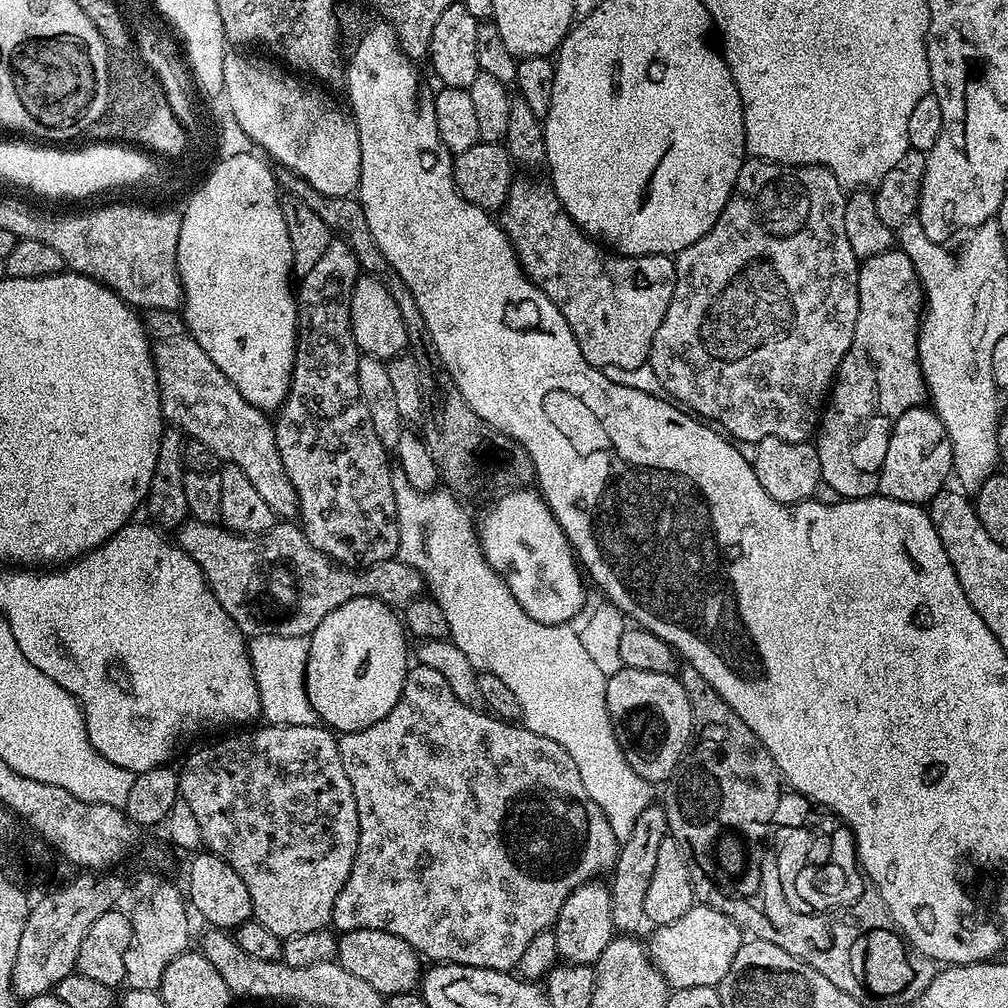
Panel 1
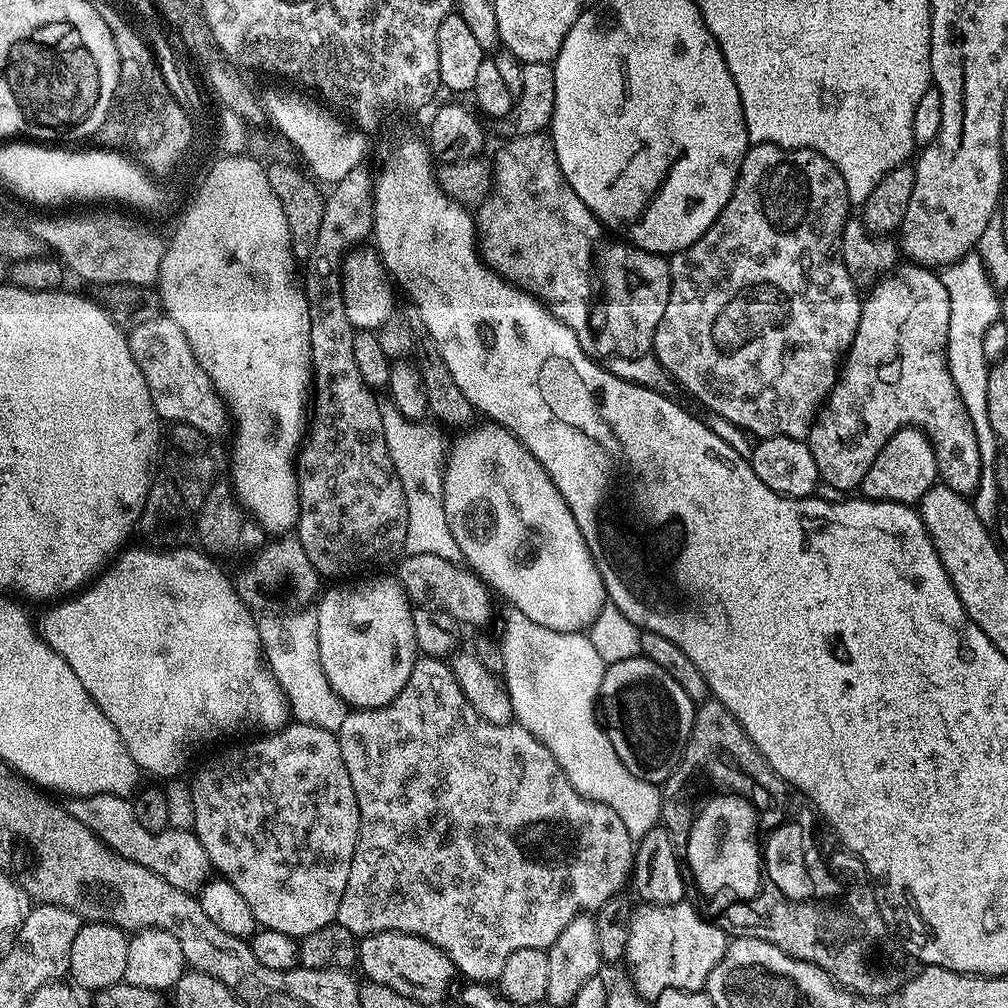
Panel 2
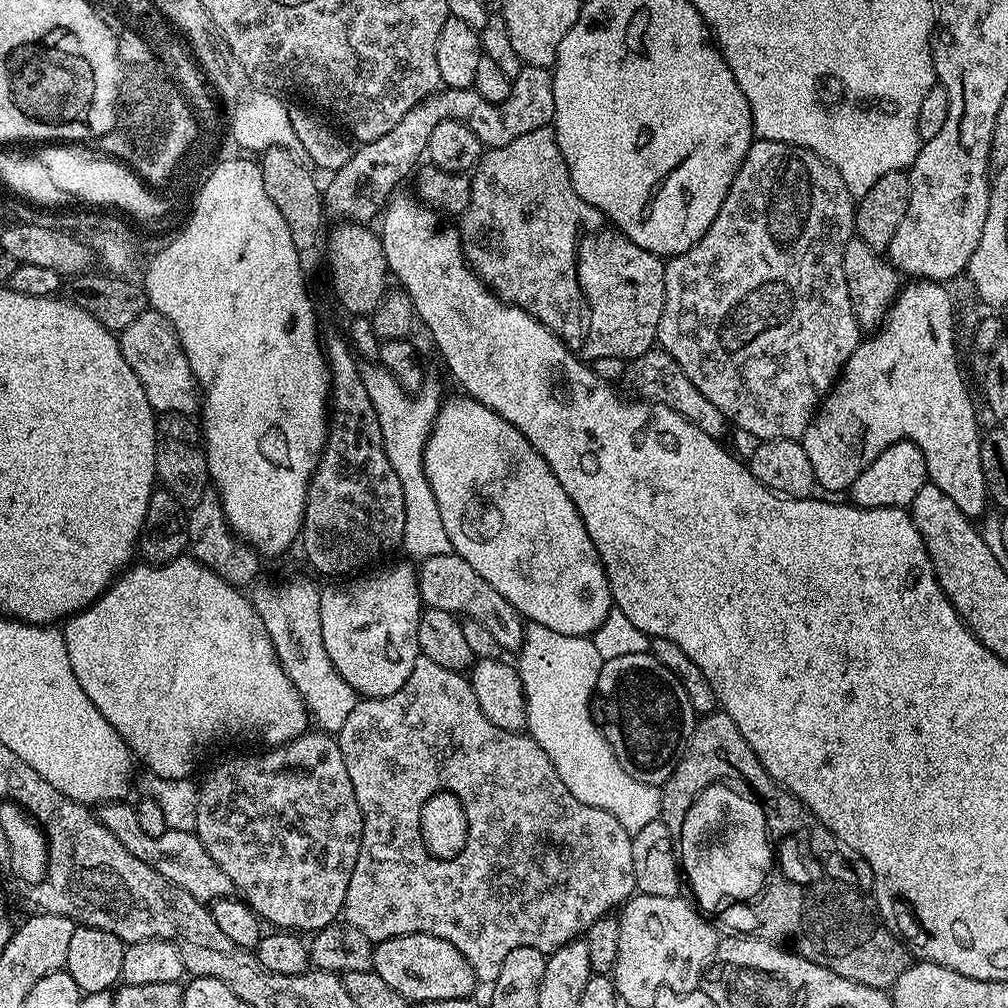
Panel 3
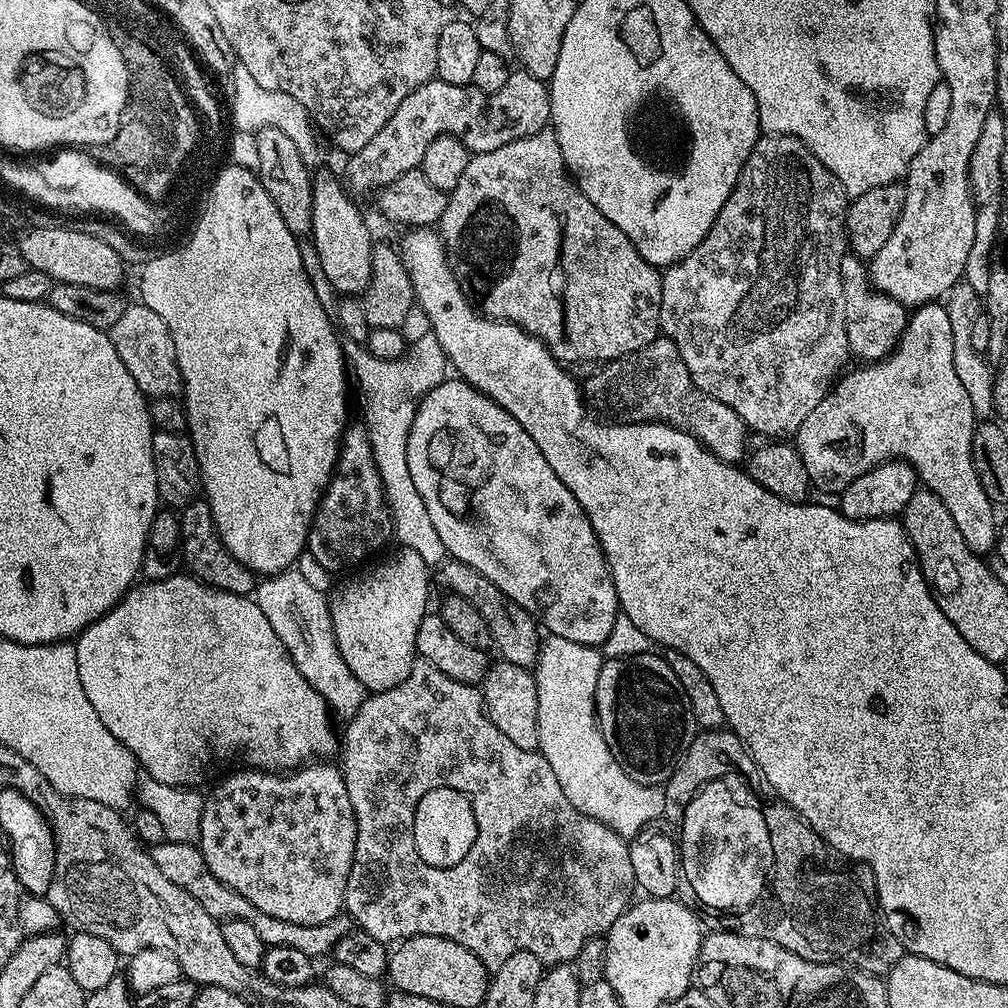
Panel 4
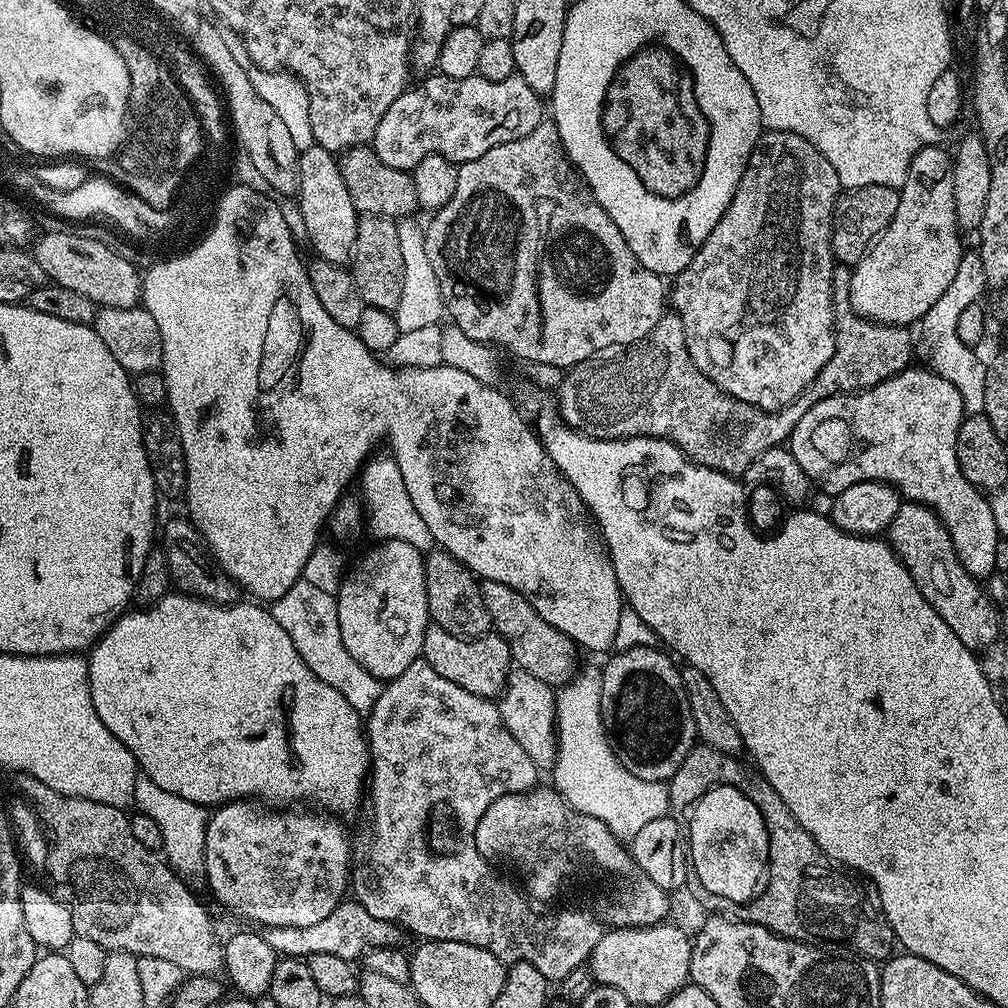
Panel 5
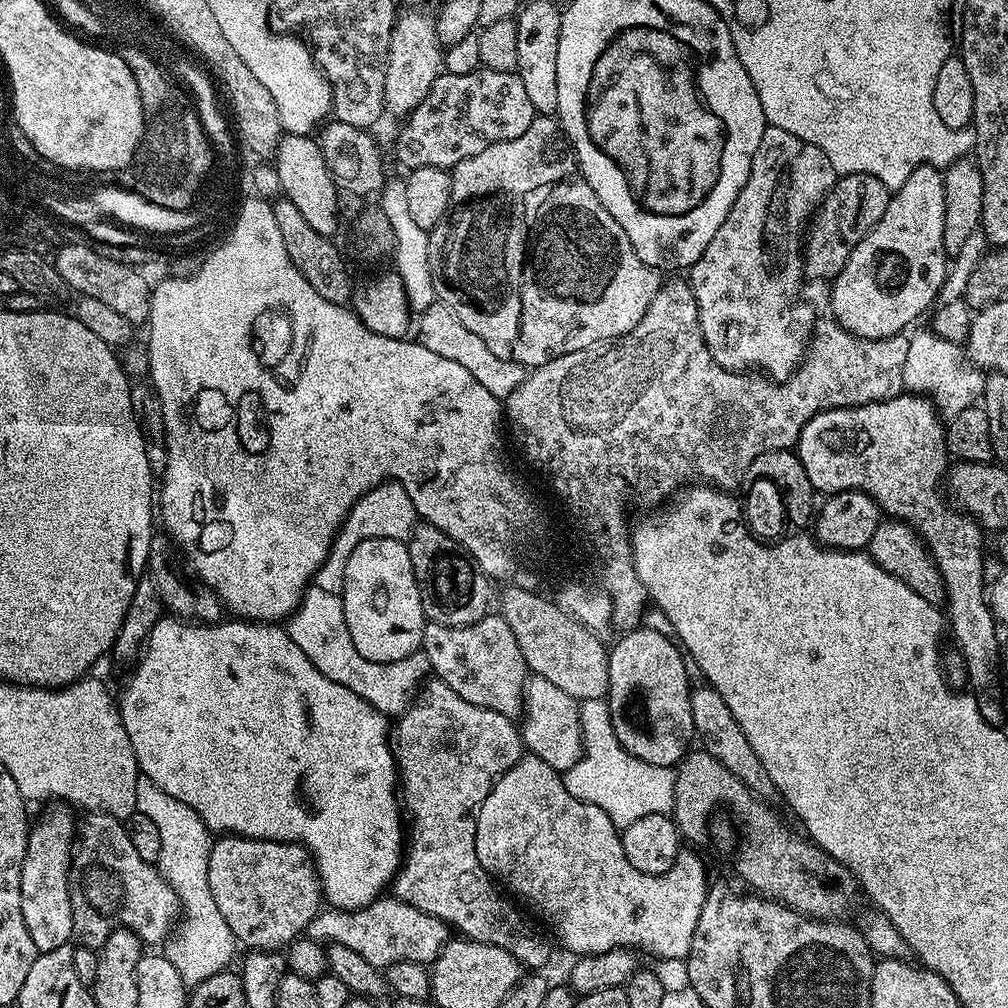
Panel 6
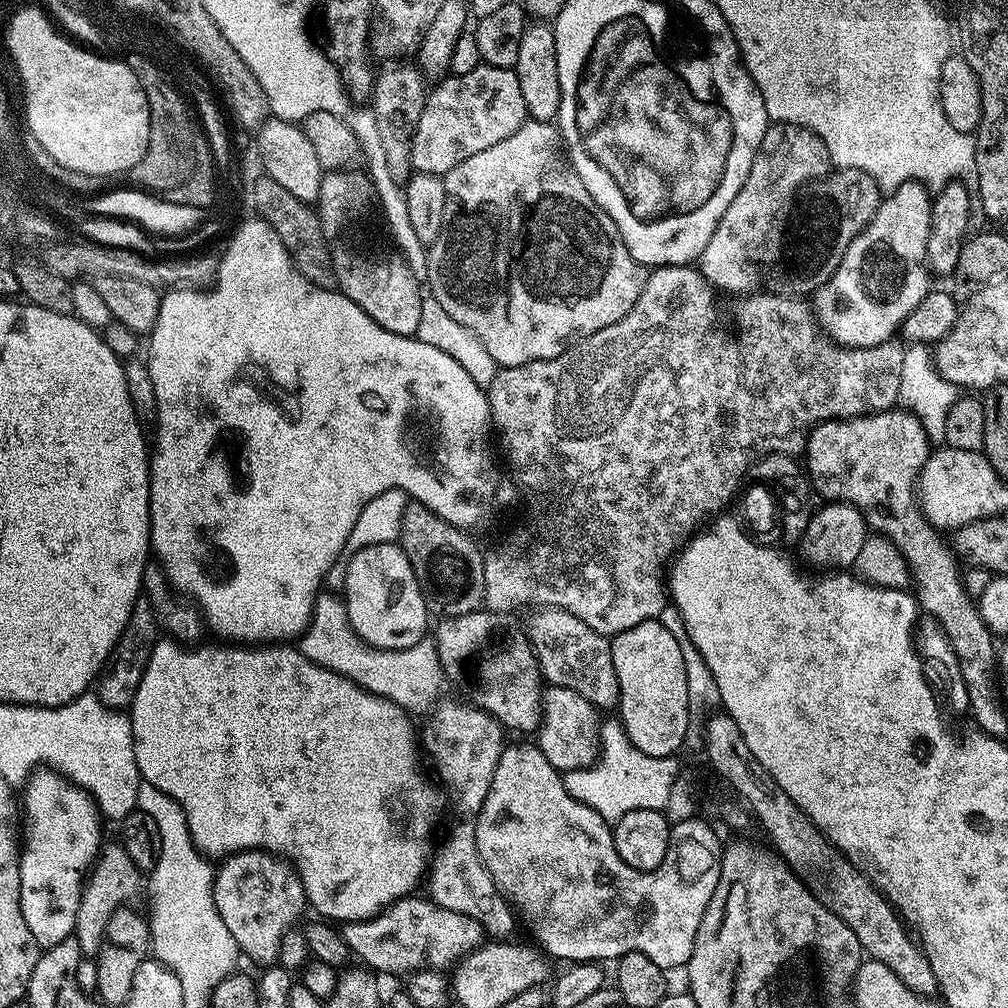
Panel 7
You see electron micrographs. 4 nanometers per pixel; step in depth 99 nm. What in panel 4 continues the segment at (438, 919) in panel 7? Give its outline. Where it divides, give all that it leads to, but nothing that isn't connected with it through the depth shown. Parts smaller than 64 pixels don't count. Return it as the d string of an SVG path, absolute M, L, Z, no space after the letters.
M165 840L163 844L151 845L150 851L154 858L154 866L158 866L158 870L162 870L162 874L166 874L170 882L174 882L174 886L182 886L182 890L186 890L186 894L190 894L190 898L194 898L194 902L198 902L198 906L202 906L202 910L210 914L210 918L221 922L226 920L247 922L248 925L254 926L258 938L262 938L262 942L268 948L291 946L294 950L302 950L302 954L319 958L327 952L329 955L337 942L347 932L353 931L354 925L351 919L344 914L330 918L330 922L322 922L318 926L302 926L298 922L286 922L282 918L270 918L270 914L262 914L262 910L258 910L258 906L253 906L247 898L242 898L238 890L230 890L226 882L220 882L218 878L214 878L214 874L210 874L206 858L196 844Z

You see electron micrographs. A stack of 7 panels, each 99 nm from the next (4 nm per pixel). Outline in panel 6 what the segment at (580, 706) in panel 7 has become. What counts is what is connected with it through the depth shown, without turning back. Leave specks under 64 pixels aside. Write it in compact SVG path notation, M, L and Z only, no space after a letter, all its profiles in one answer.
M529 675L524 688L523 720L522 744L531 755L542 758L546 766L554 766L554 770L561 774L569 772L579 762L582 751L580 704L574 697L558 690L554 682L546 682L546 678Z

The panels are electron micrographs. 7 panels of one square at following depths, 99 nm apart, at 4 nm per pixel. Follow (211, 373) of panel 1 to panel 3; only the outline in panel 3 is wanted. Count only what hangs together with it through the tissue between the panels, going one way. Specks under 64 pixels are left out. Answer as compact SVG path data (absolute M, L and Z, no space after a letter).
M155 310L144 311L135 318L130 326L118 332L122 358L126 358L130 370L138 374L138 382L142 382L142 390L146 390L146 398L153 412L187 412L197 411L202 396L198 391L196 376L190 370L190 362L182 350L180 340L172 323Z

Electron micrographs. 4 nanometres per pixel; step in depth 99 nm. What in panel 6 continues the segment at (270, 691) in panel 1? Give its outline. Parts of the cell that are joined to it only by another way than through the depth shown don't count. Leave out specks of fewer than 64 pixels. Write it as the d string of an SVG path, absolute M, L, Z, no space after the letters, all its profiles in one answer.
M315 586L305 588L300 605L287 617L286 627L290 638L294 638L294 646L298 646L298 650L302 650L302 654L306 654L306 658L310 658L313 666L326 674L330 682L338 682L338 686L354 690L358 698L370 702L370 706L385 714L403 712L412 703L422 681L430 672L423 651L410 654L398 662L385 664L362 658L362 654L354 650L354 642L346 626L343 599L329 594L327 590L318 590Z

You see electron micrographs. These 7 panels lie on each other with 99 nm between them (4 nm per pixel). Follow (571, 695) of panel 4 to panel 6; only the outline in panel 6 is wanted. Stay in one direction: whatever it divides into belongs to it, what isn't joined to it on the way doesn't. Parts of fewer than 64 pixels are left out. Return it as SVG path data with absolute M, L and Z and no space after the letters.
M607 699L585 700L580 704L580 760L563 773L566 790L598 810L606 810L613 829L623 830L630 822L638 822L646 814L668 814L675 806L676 768L654 766L634 758L618 742L612 725Z

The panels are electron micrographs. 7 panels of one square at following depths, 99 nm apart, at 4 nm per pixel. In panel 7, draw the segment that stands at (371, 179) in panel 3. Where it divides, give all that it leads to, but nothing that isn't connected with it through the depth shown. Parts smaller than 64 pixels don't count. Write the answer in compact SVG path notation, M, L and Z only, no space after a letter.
M482 62L470 70L470 74L449 74L433 88L436 89L433 92L431 89L424 97L422 118L418 118L418 130L412 139L410 158L416 172L443 178L450 170L454 170L454 166L458 166L458 162L466 162L466 158L495 146L502 142L502 138L510 138L510 134L514 134L514 130L518 130L518 126L529 119L526 102L522 102L522 86L518 86L516 73L510 68L499 68Z

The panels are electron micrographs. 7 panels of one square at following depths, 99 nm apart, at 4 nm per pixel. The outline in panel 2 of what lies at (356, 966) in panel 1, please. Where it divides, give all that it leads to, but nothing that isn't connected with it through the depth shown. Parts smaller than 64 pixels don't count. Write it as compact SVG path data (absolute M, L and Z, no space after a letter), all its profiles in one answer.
M371 932L369 936L359 937L358 968L359 971L364 971L365 981L390 986L390 990L398 990L398 994L405 998L414 998L414 1002L422 1006L442 1003L448 987L452 984L452 976L457 975L450 958L440 948L426 942L421 936L411 936L405 932Z

